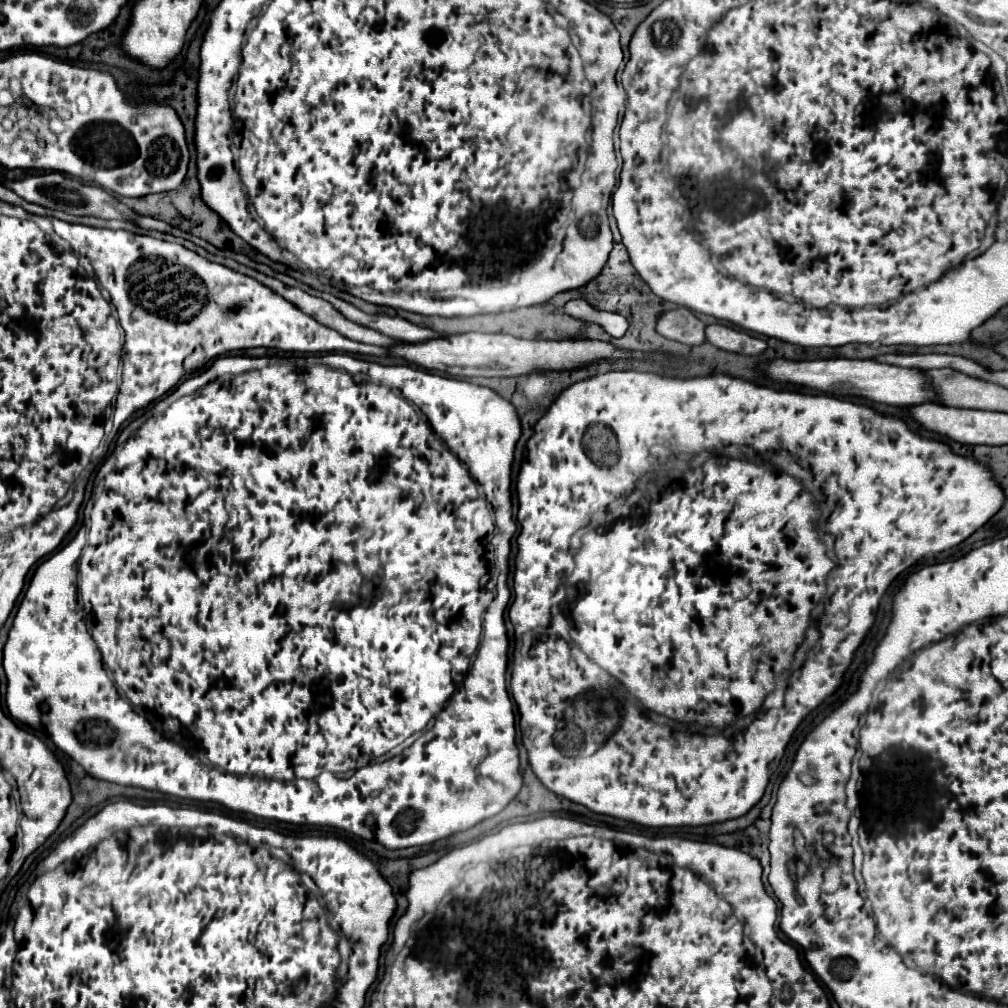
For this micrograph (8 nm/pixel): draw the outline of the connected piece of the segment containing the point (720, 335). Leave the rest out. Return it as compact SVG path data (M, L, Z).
M710 324L706 328L706 340L720 350L742 354L742 356L760 356L766 350L766 342L762 338L754 338L746 332L722 324Z

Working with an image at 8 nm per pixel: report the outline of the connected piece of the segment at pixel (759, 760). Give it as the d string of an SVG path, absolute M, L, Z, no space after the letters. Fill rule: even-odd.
M622 370L622 372L606 372L606 374L596 374L596 376L592 376L592 378L586 378L586 380L580 380L580 382L576 382L576 384L572 384L572 386L570 386L570 388L566 388L566 390L564 390L564 392L562 392L562 394L560 394L560 396L558 396L558 398L556 398L556 400L554 400L554 402L552 402L552 406L550 406L550 408L548 408L548 412L546 412L546 414L544 414L544 416L542 416L542 418L540 418L540 420L538 420L538 422L536 422L536 426L534 426L534 434L532 434L532 438L530 438L530 440L528 440L528 444L526 444L526 446L528 446L528 458L526 458L526 464L522 464L522 466L520 466L520 472L518 472L518 478L516 478L516 492L518 492L518 504L520 504L520 510L518 510L518 522L520 522L520 526L522 526L522 530L520 530L520 536L518 536L518 538L516 538L516 542L518 542L518 552L516 552L516 558L514 558L514 566L516 566L516 570L514 570L514 594L516 594L516 596L514 596L514 602L512 602L512 606L510 606L510 622L512 622L512 626L514 626L514 630L515 630L515 635L516 635L516 638L520 638L520 637L521 637L521 636L522 636L522 635L523 635L523 634L525 634L525 633L526 633L526 632L528 632L528 630L534 630L534 628L546 628L546 626L550 626L550 622L552 622L552 620L553 620L553 622L552 622L552 625L551 625L551 627L550 627L550 628L549 628L549 629L548 629L548 633L549 633L549 634L551 634L551 635L555 635L555 636L557 636L557 637L561 637L561 638L556 638L556 639L555 639L555 637L544 637L544 636L538 636L538 637L537 637L537 641L536 641L536 642L535 642L535 643L534 643L534 645L533 645L533 647L532 647L532 649L531 649L531 651L530 651L530 653L529 653L529 656L528 656L528 657L527 657L527 658L522 658L522 659L516 659L516 660L515 660L515 661L514 661L514 664L515 664L515 666L514 666L514 668L513 668L513 673L512 673L512 679L511 679L511 682L510 682L510 692L511 692L511 695L512 695L512 698L513 698L513 700L516 700L516 704L518 704L518 712L520 712L520 730L522 730L522 742L524 742L524 746L526 746L526 750L528 750L528 762L530 762L530 764L532 764L532 770L534 770L534 774L536 774L536 778L538 778L538 780L540 780L540 782L542 782L542 784L544 784L544 786L546 786L546 788L548 788L548 790L550 790L550 792L554 792L554 794L556 794L556 796L562 796L562 798L566 798L566 800L570 800L570 802L576 802L576 804L582 804L582 806L586 806L586 808L590 808L590 810L594 810L594 812L598 812L598 814L606 814L606 816L614 816L614 818L620 818L620 820L628 820L628 822L634 822L634 824L640 824L640 826L650 826L650 828L664 828L664 826L706 826L706 824L716 824L716 822L724 822L724 820L734 820L734 818L740 818L740 816L744 816L744 814L746 814L746 812L750 812L750 810L752 810L752 808L754 808L754 806L756 806L756 804L758 804L758 802L760 802L760 800L762 800L762 796L764 796L764 790L766 790L766 786L768 786L768 780L770 780L770 776L772 776L772 774L774 774L774 770L776 770L776 768L778 768L778 762L780 762L780 758L782 758L782 754L784 754L784 750L786 750L786 746L788 746L788 742L790 742L790 738L792 738L792 734L794 734L794 732L796 732L796 728L798 728L798 726L800 726L800 722L802 722L802 720L804 720L804 718L806 718L806 716L808 716L808 714L810 714L810 712L812 712L812 710L814 710L814 708L818 708L818 706L820 706L820 704L822 704L822 702L824 702L824 700L826 700L826 698L828 698L828 696L832 696L832 694L834 694L834 692L836 692L836 690L838 690L838 688L840 688L840 682L842 682L842 680L844 680L844 672L846 672L846 670L848 670L848 668L850 668L850 664L852 664L852 660L854 660L854 654L856 654L856 650L858 650L858 648L860 648L860 644L862 644L862 642L864 642L864 638L866 638L866 634L868 634L868 632L870 632L870 628L872 628L872 626L874 626L874 622L876 622L876 618L874 618L874 617L875 617L875 616L876 616L876 615L875 615L875 614L876 614L876 610L878 610L878 604L880 604L880 598L882 598L882 596L884 596L884 594L886 594L886 590L888 590L888 588L890 588L890 584L892 584L892 582L894 582L894 580L896 580L896 574L900 574L900 572L902 572L902 570L906 570L906 568L908 568L908 566L912 566L912 564L916 564L916 562L918 562L918 561L920 561L920 560L921 560L921 559L923 559L923 558L927 558L927 557L929 557L929 556L930 556L930 557L933 557L933 563L936 563L936 561L937 561L937 560L938 560L938 558L939 558L939 555L940 555L940 554L941 554L941 553L942 553L942 552L944 552L944 550L948 550L948 548L954 548L954 546L958 546L958 544L960 544L960 542L964 542L964 540L966 540L966 538L968 538L968 536L972 536L972 534L974 534L974 532L976 532L976 530L978 530L978 528L982 528L982 526L984 526L984 524L986 524L986 522L988 522L988 520L990 520L990 518L992 518L992 516L994 516L994 514L996 514L996 512L998 512L998 510L1000 510L1000 508L1002 508L1002 506L1004 506L1004 490L1002 490L1002 488L1000 488L1000 484L996 484L996 482L992 482L992 470L990 470L990 468L988 468L988 466L986 466L986 464L984 464L984 462L978 462L978 460L976 460L976 458L972 458L972 456L958 456L958 454L954 454L954 452L952 452L952 450L950 450L950 446L948 446L948 444L944 444L944 442L938 442L938 440L932 440L932 438L922 438L922 436L918 436L918 434L916 434L916 432L912 432L912 430L910 430L910 428L908 428L908 424L906 424L906 422L904 422L904 420L902 420L902 418L896 418L896 416L886 416L886 414L880 414L880 412L876 412L876 410L872 410L872 408L870 408L870 406L864 406L864 404L854 404L854 402L848 402L848 400L838 400L838 398L834 398L834 396L828 396L828 394L818 394L818 396L814 396L814 394L802 394L802 392L794 392L794 390L774 390L774 388L768 388L768 386L758 386L758 384L754 384L754 382L748 382L748 380L742 380L742 378L736 378L736 376L730 376L730 374L708 374L708 376L694 376L694 377L692 377L692 378L676 378L676 376L664 376L664 374L654 374L654 372L638 372L638 370ZM866 420L868 420L868 422L870 422L870 430L868 430L868 432L866 432L866 430L864 430L864 424L866 424ZM728 444L742 444L742 446L752 446L752 448L754 448L754 450L756 450L756 456L755 456L755 459L754 459L754 461L755 461L755 462L752 462L752 460L740 460L740 458L726 458L726 456L712 456L712 458L710 458L710 460L708 460L708 462L706 462L706 464L702 464L702 466L700 466L700 468L694 468L694 470L688 470L688 472L676 472L676 470L670 470L670 472L668 472L668 476L666 476L666 478L662 478L662 476L658 476L658 478L654 478L654 477L655 477L655 475L656 475L656 473L657 473L657 472L658 472L658 468L662 468L662 465L663 465L663 460L661 460L661 461L657 461L657 460L656 460L656 459L655 459L655 458L657 458L657 459L659 459L659 460L660 460L660 459L661 459L661 458L666 458L666 459L667 459L667 460L668 460L668 461L670 461L670 448L674 448L674 450L678 450L678 454L676 454L676 456L678 456L678 458L684 458L684 456L686 456L686 454L698 454L698 452L702 452L702 450L720 450L720 448L722 448L722 446L728 446ZM641 476L643 476L643 477L645 477L645 478L646 478L646 479L648 479L648 482L646 482L646 484L644 484L644 486L642 486L642 500L640 500L640 502L638 502L638 504L636 504L636 506L632 506L632 505L631 505L631 502L630 502L630 489L632 489L632 485L633 485L633 483L634 483L634 484L635 484L635 483L636 483L636 482L637 482L637 483L638 483L638 481L637 481L637 480L638 480L638 478L639 478L639 477L641 477ZM825 504L826 504L826 505L827 505L827 506L830 506L830 508L832 508L832 514L830 514L830 515L829 515L829 518L828 518L828 522L827 522L827 518L826 518L826 519L825 519ZM818 524L820 524L820 528L821 528L821 530L822 530L822 531L824 531L824 532L826 532L826 533L830 533L830 534L832 534L832 536L836 536L836 556L835 556L835 552L834 552L834 543L835 543L835 540L834 540L834 538L833 538L833 537L832 537L832 536L831 536L831 535L829 535L829 534L827 534L827 539L823 539L823 542L822 542L822 538L820 538L820 532L818 532ZM828 557L830 557L830 558L831 558L831 559L832 559L832 560L833 560L833 561L835 561L835 560L836 560L836 558L838 558L838 564L840 564L840 566L838 566L838 568L836 568L836 570L834 570L834 562L832 562L832 560L830 560L830 558L828 558ZM832 570L834 570L834 582L836 582L836 586L838 586L838 590L836 590L836 592L834 592L834 594L830 594L830 596L828 596L828 600L826 600L826 610L824 610L824 614L822 614L822 616L820 616L820 640L818 640L818 644L816 644L816 648L814 648L814 650L812 650L812 652L810 652L810 658L808 658L808 662L806 662L806 666L804 666L804 668L800 668L800 667L801 667L801 666L802 666L802 665L803 665L803 664L804 664L804 662L805 662L805 661L806 661L806 659L807 659L807 655L808 655L808 652L809 652L809 651L810 651L810 650L811 650L811 649L812 649L812 647L813 647L813 646L814 646L814 645L815 645L815 643L816 643L816 641L817 641L817 638L818 638L818 637L819 637L819 633L817 633L817 632L815 632L815 631L813 631L813 630L815 630L815 626L814 626L814 625L811 625L811 626L810 626L810 624L812 624L812 620L814 620L814 621L816 621L816 620L817 620L817 618L818 618L818 616L819 616L819 615L820 615L820 614L821 614L821 612L822 612L822 611L823 611L823 609L824 609L824 605L823 605L823 603L819 603L819 604L818 604L818 602L822 602L822 600L824 600L824 598L826 598L826 592L828 592L828 584L826 584L826 580L827 580L827 581L828 581L828 582L831 582L831 579L832 579L832 576L831 576L831 575L828 575L828 574L830 574L830 572L832 572ZM562 583L563 583L563 584L569 584L569 585L570 585L570 586L574 586L574 588L578 588L578 590L576 590L576 592L578 592L578 596L574 596L574 598L572 598L572 604L570 604L570 602L568 602L568 614L567 614L567 612L566 612L566 610L564 610L564 609L562 609L562 610L560 610L560 612L559 612L559 613L558 613L558 614L556 614L556 615L555 615L555 616L554 616L554 618L553 618L553 614L554 614L554 611L555 611L555 608L559 608L559 607L560 607L560 606L561 606L561 605L562 605L562 604L563 604L563 603L565 603L565 602L566 602L566 601L567 601L567 595L566 595L566 591L564 591L564 589L565 589L565 586L563 586L563 587L562 587ZM556 660L570 660L570 662L572 662L572 668L574 668L574 674L572 674L572 676L574 676L574 680L572 680L572 682L574 682L574 686L576 686L576 696L574 696L574 698L576 698L576 697L577 697L577 690L579 690L579 688L583 688L583 684L588 684L588 683L604 683L604 684L600 684L600 686L596 686L596 690L610 690L610 694L612 694L612 696L614 696L614 700L616 700L616 704L618 704L618 706L620 706L620 708L626 708L626 710L628 710L628 714L624 714L624 720L620 720L620 726L618 726L618 728L616 728L616 732L614 732L614 734L610 734L610 736L608 736L608 740L606 740L606 742L604 742L604 744L602 744L602 746L600 746L600 748L598 748L598 750L596 750L596 752L594 752L594 754L596 754L596 756L594 756L594 754L592 754L592 756L578 756L578 758L568 758L568 756L564 756L564 755L563 755L563 754L562 754L562 753L561 753L561 752L560 752L560 750L556 750L556 748L554 748L554 744L552 744L552 732L554 732L554 730L556 730L556 724L558 724L558 722L560 722L560 720L562 720L562 716L564 716L564 710L566 710L566 708L560 708L560 696L556 696L556 700L552 700L552 676L560 676L560 664L556 664ZM603 670L606 670L606 672L608 672L608 674L610 674L610 676L612 676L612 678L616 678L616 680L618 680L618 682L620 682L620 684L624 684L624 688L628 688L628 692L630 692L630 694L632 694L632 696L630 696L630 694L628 694L628 692L626 692L626 690L624 690L624 688L622 688L622 686L620 686L620 684L616 684L616 680L611 680L611 679L610 679L610 676L609 676L609 675L608 675L608 674L607 674L607 673L606 673L606 672L604 672L604 671L603 671ZM634 696L636 696L636 700L638 700L638 702L640 702L640 706L642 706L642 708L644 708L644 710L648 710L648 712L656 712L656 714L660 714L660 716L666 716L666 718L670 718L670 720L678 720L678 722L680 722L680 724L696 724L696 722L698 722L698 724L700 724L700 726L704 726L704 728L716 728L716 730L726 730L726 728L730 728L730 726L734 726L734 724L736 724L736 720L738 720L738 716L750 716L750 714L754 714L754 712L758 712L758 714L756 714L756 720L754 720L754 722L752 722L752 724L750 724L750 726L748 726L748 728L746 728L746 730L744 730L744 732L740 732L740 734L734 734L734 736L732 736L732 738L728 738L728 736L724 736L724 734L714 734L714 732L710 732L710 730L702 730L702 728L688 728L688 730L690 730L690 732L686 732L686 728L684 728L684 726L680 726L680 724L676 724L676 726L658 726L658 724L652 724L652 722L650 722L650 720L646 720L646 718L644 718L644 716L642 716L642 714L640 714L640 712L638 712L638 704L636 704L636 700L634 700Z

